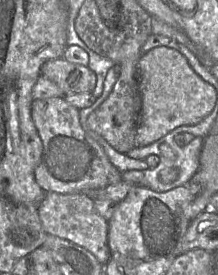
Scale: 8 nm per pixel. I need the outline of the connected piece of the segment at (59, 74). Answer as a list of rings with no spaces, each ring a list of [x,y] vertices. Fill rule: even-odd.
[[[64,57],[46,61],[41,75],[56,83],[65,96],[92,93],[97,82],[96,74],[88,66],[70,63]]]

